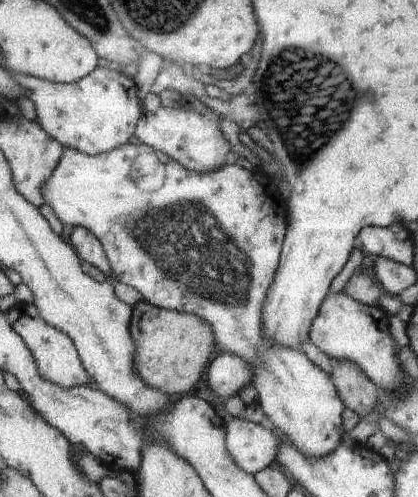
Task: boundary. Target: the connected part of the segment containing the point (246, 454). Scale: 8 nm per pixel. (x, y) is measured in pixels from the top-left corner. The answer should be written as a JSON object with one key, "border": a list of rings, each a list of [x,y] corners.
{"border":[[[227,417],[224,425],[227,451],[243,471],[254,475],[276,464],[280,436],[267,423],[256,424]]]}

